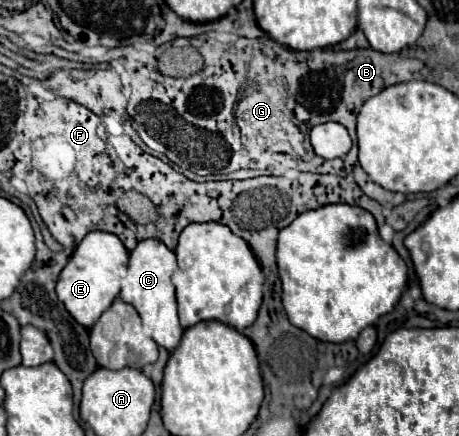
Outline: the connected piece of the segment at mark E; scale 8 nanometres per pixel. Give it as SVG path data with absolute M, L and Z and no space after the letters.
M95 230L79 242L57 280L59 300L79 324L91 328L99 320L99 316L111 306L111 302L121 294L121 284L129 268L129 254L131 251L111 232Z

